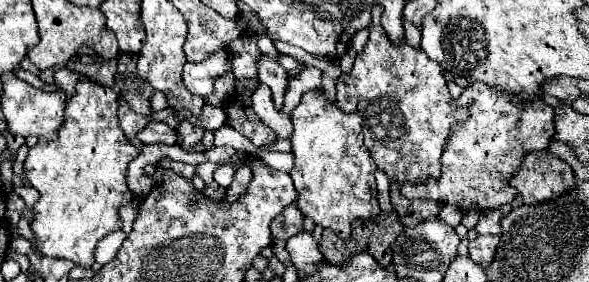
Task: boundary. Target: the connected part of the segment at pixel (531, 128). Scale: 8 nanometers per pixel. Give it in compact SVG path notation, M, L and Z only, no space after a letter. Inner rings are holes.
M473 82L463 90L457 104L469 110L469 118L451 128L441 156L441 176L425 184L427 198L443 204L455 204L461 210L479 212L511 204L517 196L517 190L511 188L509 180L521 166L527 152L547 148L555 132L555 112L541 98L535 98L529 104L515 104L507 98L507 94L497 92L499 88L491 88L483 82Z

